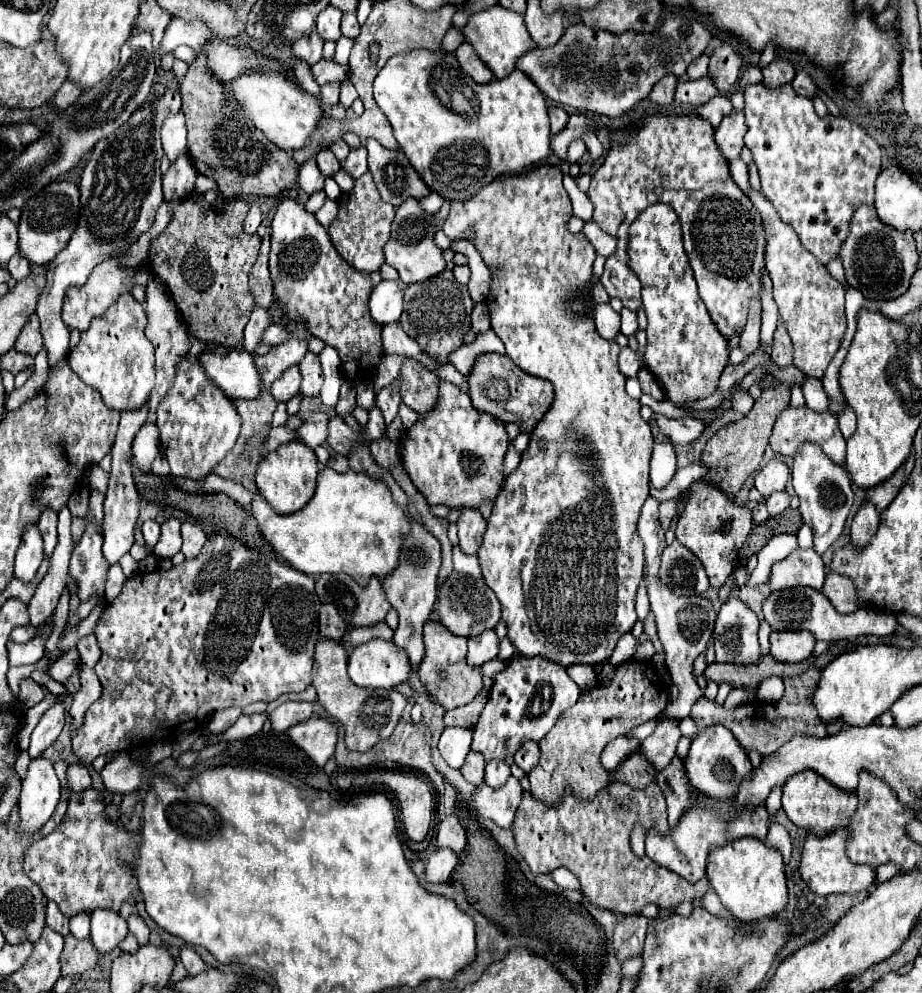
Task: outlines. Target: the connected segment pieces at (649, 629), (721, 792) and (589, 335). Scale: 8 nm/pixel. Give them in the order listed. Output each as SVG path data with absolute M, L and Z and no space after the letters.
M650 612L649 616L647 616L647 620L643 622L643 626L645 626L645 634L647 634L647 638L649 638L649 640L653 643L656 652L662 653L664 649L657 636L655 617L652 612Z
M711 726L703 734L697 734L691 742L689 754L685 756L685 770L691 784L717 800L735 800L737 790L743 780L753 774L753 766L747 758L747 752L735 740L735 736L723 726Z
M537 166L529 172L517 174L517 176L499 176L495 178L489 186L481 186L473 198L467 202L453 202L449 216L443 224L443 232L449 240L461 240L465 232L471 232L473 236L469 242L479 250L485 266L491 272L491 288L485 304L489 306L489 316L491 316L491 326L495 334L503 340L507 348L507 356L527 374L549 380L555 388L555 400L549 408L549 412L543 416L543 420L537 424L537 428L529 436L529 446L521 454L519 466L505 478L501 492L493 504L493 514L487 520L487 530L483 536L483 544L479 548L479 564L483 572L485 584L493 590L499 602L501 602L501 614L503 622L507 624L507 638L511 640L513 648L521 656L543 656L553 662L559 662L561 666L573 666L573 664L603 664L609 660L609 654L613 654L617 640L625 634L631 632L633 624L637 622L635 616L635 592L637 586L641 584L643 576L643 542L637 536L637 518L641 512L643 502L649 496L649 460L653 454L653 434L649 422L645 422L639 414L639 400L633 400L625 392L625 376L619 372L617 366L617 356L619 356L619 346L615 340L605 340L597 334L595 322L593 322L593 312L585 310L585 306L591 300L591 278L593 278L593 262L595 262L595 248L593 244L585 238L585 234L571 234L567 230L567 220L573 216L571 212L571 202L569 196L563 188L563 172L557 166Z

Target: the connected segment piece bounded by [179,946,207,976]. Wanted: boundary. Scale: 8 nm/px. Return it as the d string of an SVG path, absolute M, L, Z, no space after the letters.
M185 946L185 948L181 948L181 962L183 962L183 966L185 966L185 970L189 972L189 976L197 976L197 974L201 974L207 966L203 964L203 960L195 954L195 950L193 948L189 948L189 946Z

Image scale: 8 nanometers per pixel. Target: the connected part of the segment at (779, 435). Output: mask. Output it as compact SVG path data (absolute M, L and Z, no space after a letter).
M807 406L799 408L799 410L785 408L777 416L775 426L773 426L773 434L769 438L769 446L773 448L773 452L781 454L781 456L793 456L803 442L815 442L837 464L843 464L843 460L845 460L845 438L843 438L841 430L839 430L837 416L833 412L829 412L829 410L815 412L815 410L809 410Z

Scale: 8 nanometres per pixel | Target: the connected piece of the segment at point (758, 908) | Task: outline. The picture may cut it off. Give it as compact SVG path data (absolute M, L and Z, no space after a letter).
M741 838L715 848L709 854L707 878L717 892L721 904L741 924L753 924L763 918L777 916L787 906L785 864L777 850L765 846L757 838Z

